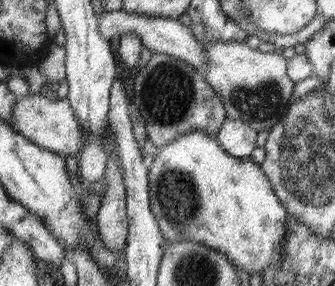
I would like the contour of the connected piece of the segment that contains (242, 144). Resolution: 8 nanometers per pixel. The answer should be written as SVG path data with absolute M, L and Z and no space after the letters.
M238 119L224 120L216 139L232 157L248 159L248 155L256 147L256 131Z

